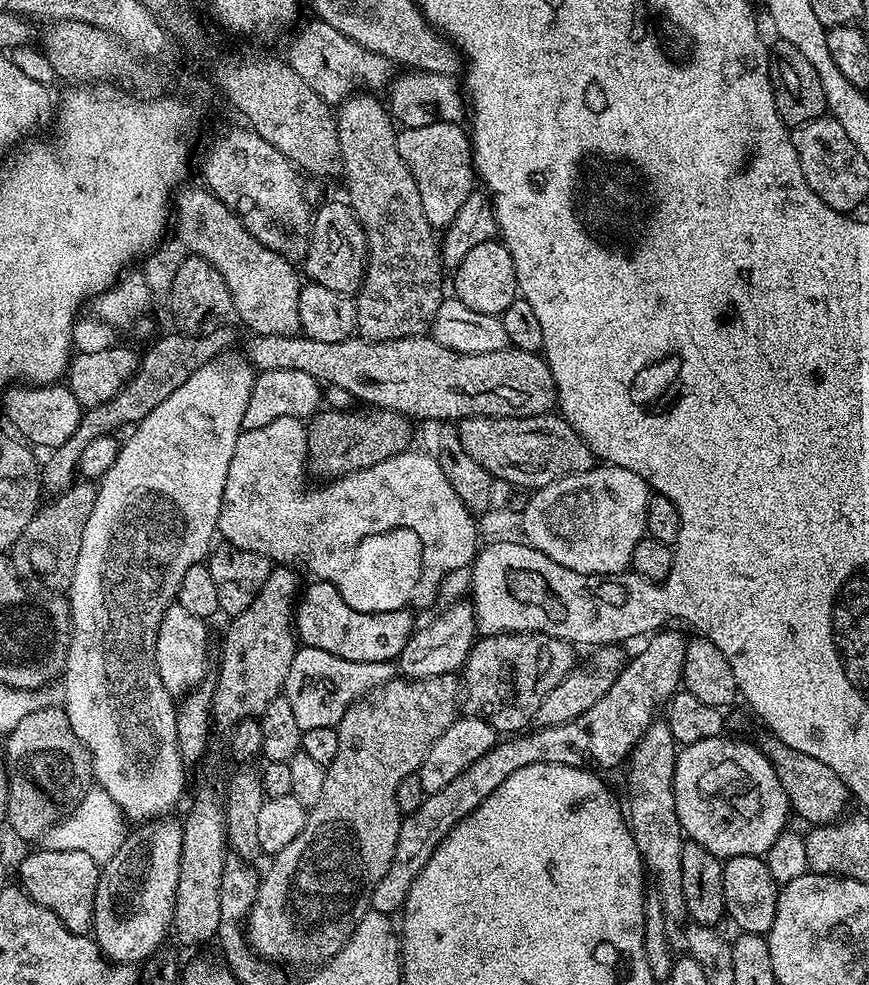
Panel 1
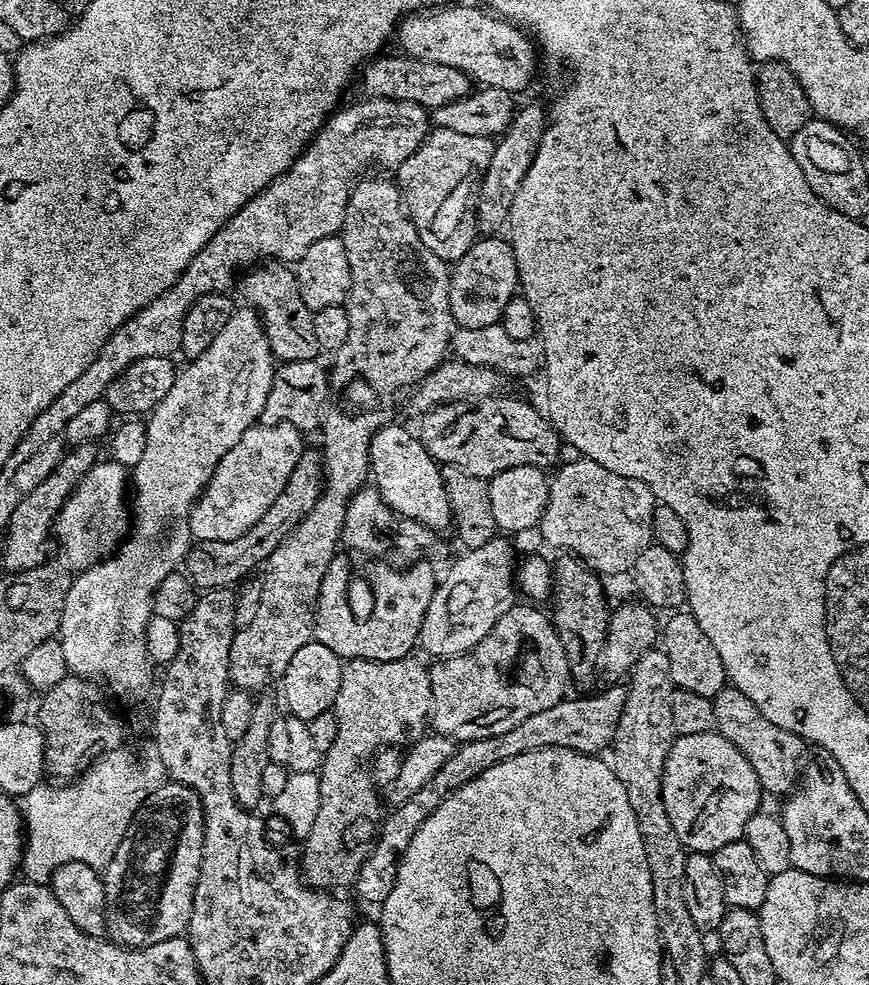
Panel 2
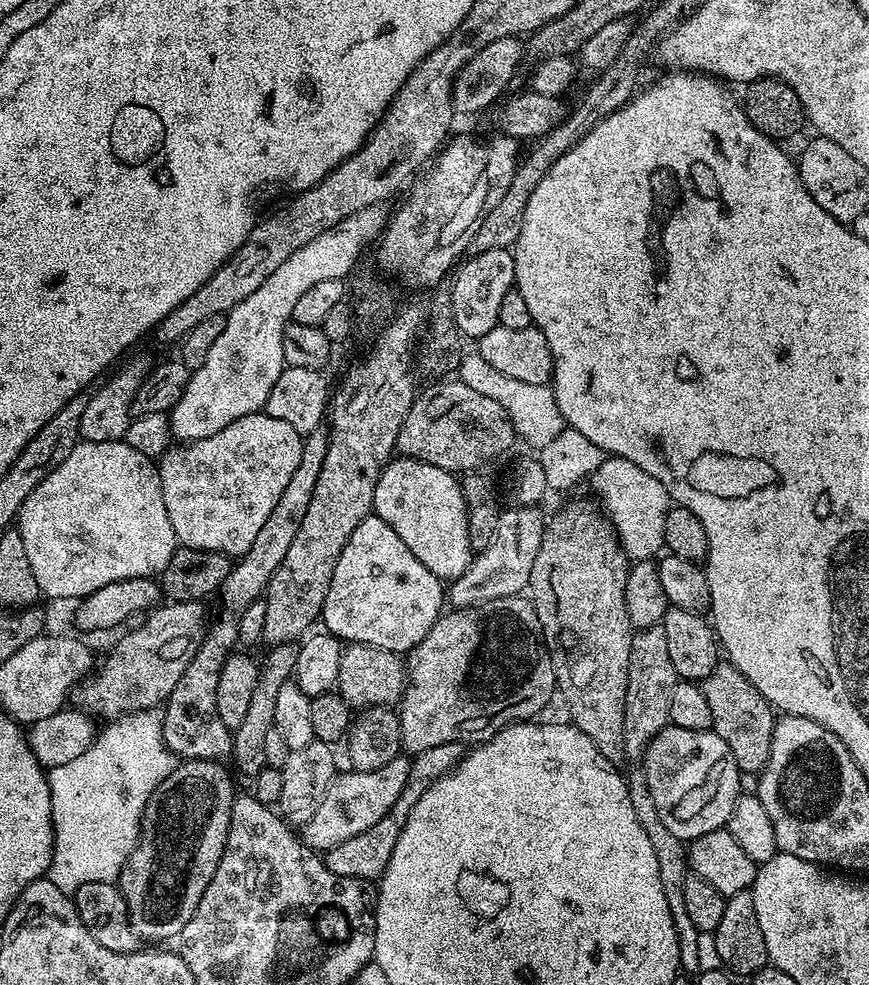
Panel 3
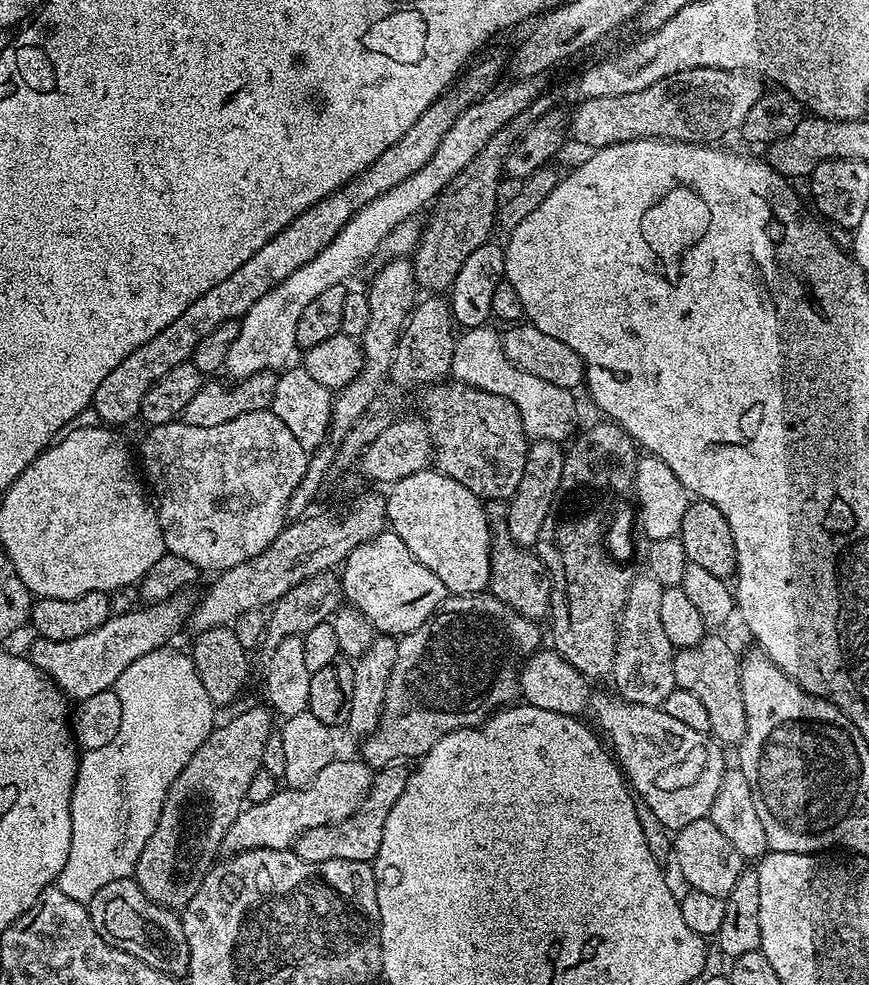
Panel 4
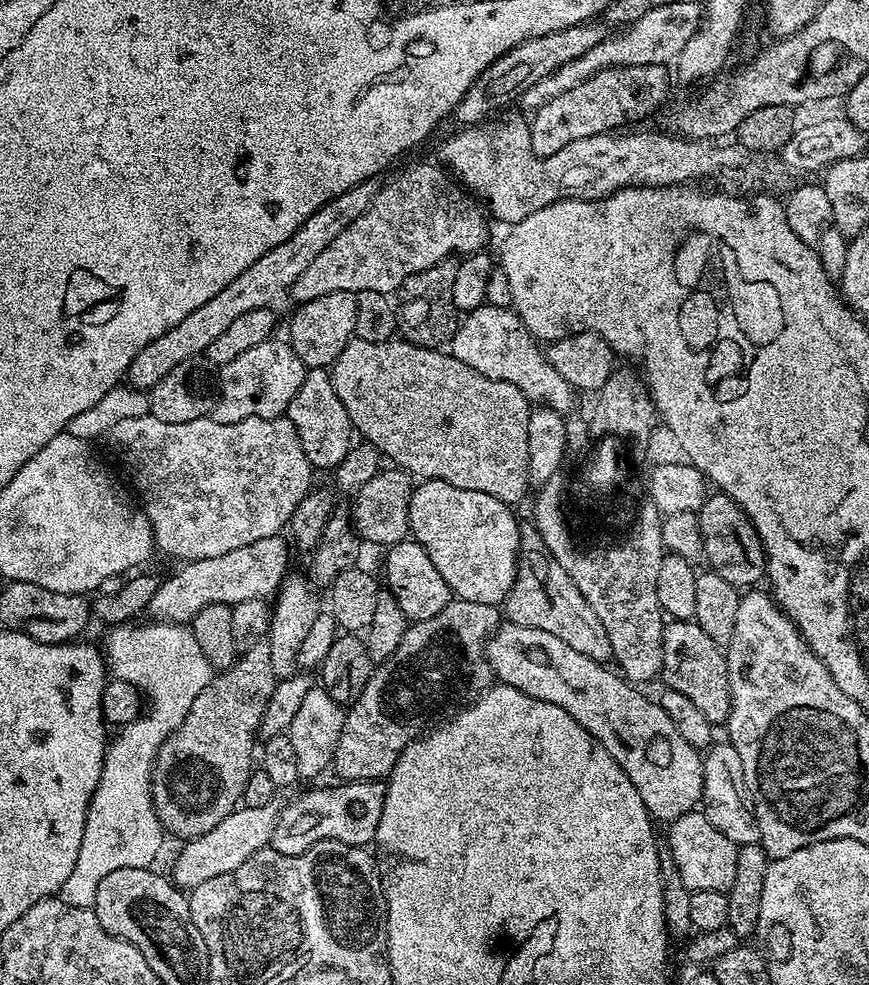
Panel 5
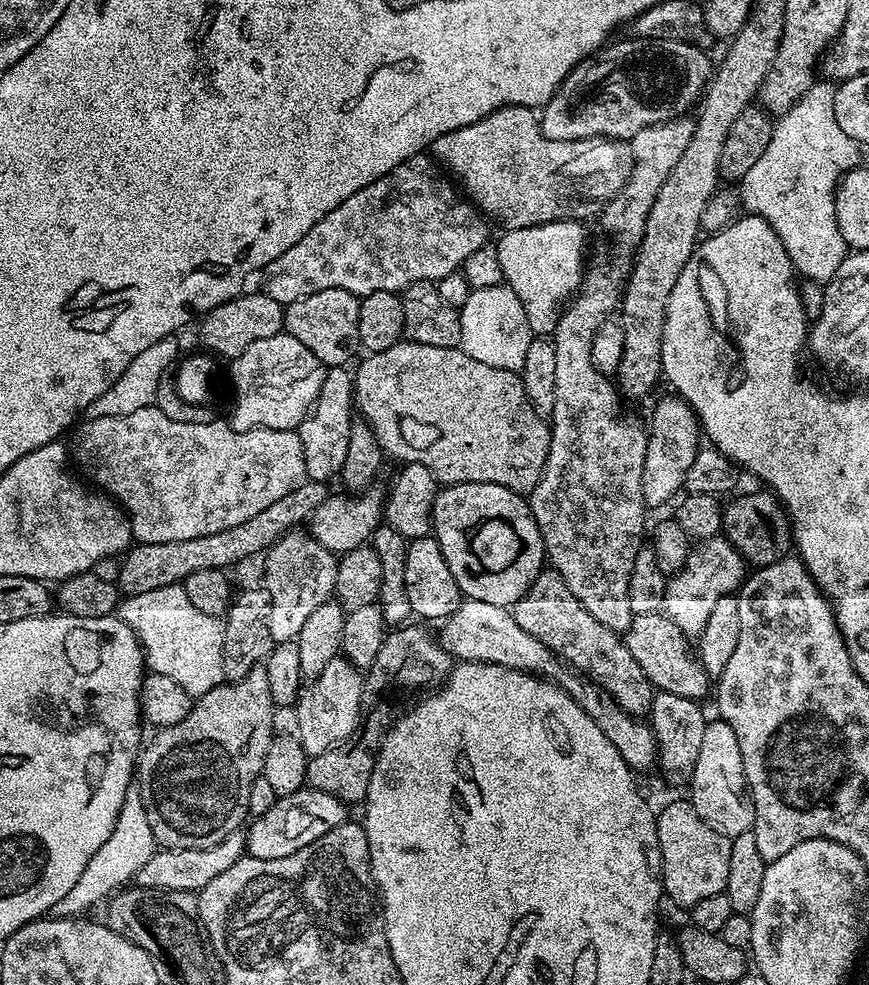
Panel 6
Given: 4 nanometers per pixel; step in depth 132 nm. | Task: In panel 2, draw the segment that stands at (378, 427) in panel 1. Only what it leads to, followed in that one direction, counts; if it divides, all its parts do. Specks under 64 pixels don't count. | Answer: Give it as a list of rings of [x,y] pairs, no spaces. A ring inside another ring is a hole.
[[[312,446],[305,447],[304,453],[300,455],[294,466],[294,470],[290,470],[290,478],[286,478],[286,486],[282,486],[282,494],[278,494],[278,498],[274,498],[274,502],[270,502],[270,510],[266,510],[266,514],[262,514],[260,521],[254,526],[250,526],[250,530],[246,530],[246,534],[242,534],[238,538],[230,538],[230,542],[195,541],[189,548],[187,556],[184,557],[183,571],[200,590],[227,588],[236,585],[238,580],[243,581],[248,576],[247,572],[252,572],[255,568],[257,571],[264,561],[270,558],[270,554],[274,554],[274,550],[278,550],[278,542],[282,542],[282,538],[286,538],[286,534],[290,534],[290,530],[294,530],[294,526],[298,526],[298,522],[302,522],[302,518],[310,512],[314,502],[318,500],[323,491],[324,462],[321,453],[317,449],[315,452]]]

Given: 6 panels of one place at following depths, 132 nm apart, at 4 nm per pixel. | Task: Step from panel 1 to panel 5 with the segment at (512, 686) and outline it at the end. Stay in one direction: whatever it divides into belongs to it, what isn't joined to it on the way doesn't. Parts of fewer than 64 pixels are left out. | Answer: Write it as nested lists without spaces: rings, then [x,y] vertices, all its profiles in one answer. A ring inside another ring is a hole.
[[[459,598],[449,599],[448,605],[438,610],[434,618],[409,623],[398,650],[373,667],[362,694],[347,709],[342,734],[332,759],[332,768],[340,775],[339,779],[344,782],[383,781],[392,773],[394,762],[398,762],[402,750],[406,750],[411,740],[419,740],[429,729],[439,725],[442,718],[451,717],[491,688],[494,677],[484,645],[489,633],[499,628],[501,623],[502,612],[497,605],[466,602]]]

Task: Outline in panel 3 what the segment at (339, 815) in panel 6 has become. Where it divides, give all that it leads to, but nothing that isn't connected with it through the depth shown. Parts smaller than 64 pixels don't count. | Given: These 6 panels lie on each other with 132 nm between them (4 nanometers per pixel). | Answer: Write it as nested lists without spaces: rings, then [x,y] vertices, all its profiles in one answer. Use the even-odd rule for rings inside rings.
[[[459,743],[430,746],[430,750],[415,753],[410,760],[410,778],[406,782],[398,802],[394,802],[392,809],[381,820],[374,822],[374,826],[370,826],[370,830],[366,830],[362,834],[354,834],[354,838],[346,838],[346,842],[323,853],[324,865],[339,876],[354,878],[361,882],[379,881],[390,862],[390,854],[394,854],[394,842],[398,842],[398,834],[402,834],[402,826],[406,826],[406,818],[410,818],[410,810],[414,810],[414,806],[418,806],[418,798],[422,798],[422,794],[432,783],[459,765],[460,757],[465,755],[465,752],[465,745]]]

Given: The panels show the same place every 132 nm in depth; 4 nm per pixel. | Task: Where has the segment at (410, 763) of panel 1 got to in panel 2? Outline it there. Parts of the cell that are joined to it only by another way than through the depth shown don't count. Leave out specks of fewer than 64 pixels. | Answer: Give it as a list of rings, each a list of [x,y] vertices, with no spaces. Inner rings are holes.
[[[411,655],[403,656],[397,660],[349,660],[342,667],[342,682],[338,686],[338,698],[336,699],[335,713],[338,722],[338,735],[334,738],[334,746],[330,746],[330,750],[324,752],[324,760],[320,763],[318,775],[320,778],[320,805],[318,806],[318,814],[314,817],[314,826],[310,826],[310,834],[303,837],[304,844],[304,868],[302,864],[302,876],[311,887],[317,890],[344,890],[347,886],[355,885],[356,876],[360,872],[360,867],[364,865],[364,861],[368,859],[368,855],[372,853],[373,843],[378,835],[378,825],[382,820],[382,811],[380,812],[380,800],[382,804],[382,796],[375,792],[372,779],[372,760],[376,757],[376,753],[381,748],[390,748],[393,746],[408,746],[412,741],[419,740],[425,735],[426,725],[429,723],[432,715],[432,687],[430,686],[430,678],[428,677],[428,668],[420,665],[418,661],[412,660]]]

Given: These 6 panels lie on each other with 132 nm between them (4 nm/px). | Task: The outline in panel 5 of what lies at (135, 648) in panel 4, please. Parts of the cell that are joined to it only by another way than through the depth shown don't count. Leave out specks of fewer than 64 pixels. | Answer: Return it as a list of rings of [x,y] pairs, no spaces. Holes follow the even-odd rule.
[[[283,535],[270,538],[258,538],[258,542],[250,542],[250,546],[238,546],[238,550],[229,550],[226,554],[218,554],[218,558],[202,558],[190,560],[179,565],[180,568],[173,576],[163,577],[160,580],[160,589],[154,594],[154,598],[148,603],[147,611],[153,612],[153,617],[164,622],[174,624],[188,624],[206,606],[211,604],[226,604],[233,606],[250,599],[267,601],[279,589],[282,581],[289,575],[288,550],[289,541]]]

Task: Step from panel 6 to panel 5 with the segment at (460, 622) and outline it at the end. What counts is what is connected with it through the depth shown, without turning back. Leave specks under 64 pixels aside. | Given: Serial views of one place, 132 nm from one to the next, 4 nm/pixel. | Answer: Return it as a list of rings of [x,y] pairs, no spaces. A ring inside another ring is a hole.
[[[511,622],[501,623],[487,637],[484,652],[492,667],[492,675],[499,683],[514,686],[514,690],[522,690],[522,694],[530,694],[530,698],[562,706],[562,710],[566,710],[566,714],[570,714],[578,726],[587,730],[604,747],[606,754],[610,754],[610,758],[622,766],[626,778],[634,782],[634,790],[638,790],[653,821],[674,821],[701,803],[704,795],[704,762],[701,753],[690,746],[682,734],[678,734],[678,726],[670,714],[662,710],[659,702],[653,697],[651,700],[643,696],[636,689],[639,687],[625,680],[619,671],[613,670],[607,663],[586,658],[586,654],[578,654],[578,650],[566,646],[562,638],[554,638],[554,634],[546,630],[534,630],[530,626],[518,626]]]

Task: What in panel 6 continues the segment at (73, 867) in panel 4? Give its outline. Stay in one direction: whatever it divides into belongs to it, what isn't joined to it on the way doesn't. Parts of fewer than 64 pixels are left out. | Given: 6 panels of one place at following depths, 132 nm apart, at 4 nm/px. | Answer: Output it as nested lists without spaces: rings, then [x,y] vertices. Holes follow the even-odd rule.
[[[183,583],[158,586],[158,590],[147,594],[124,596],[118,605],[118,619],[136,635],[145,665],[153,672],[174,678],[188,696],[198,698],[214,685],[225,683],[222,668],[225,621],[202,614],[202,610],[193,606],[190,598],[186,598]],[[130,790],[124,799],[122,810],[118,814],[118,822],[114,826],[114,830],[110,834],[110,838],[106,838],[106,842],[102,842],[102,846],[98,846],[98,852],[94,854],[94,858],[90,858],[90,862],[86,866],[86,870],[82,870],[82,878],[78,878],[78,882],[74,882],[74,886],[66,894],[66,898],[62,898],[55,906],[55,911],[62,916],[79,917],[87,908],[92,908],[96,903],[107,901],[117,890],[123,889],[141,870],[146,866],[146,862],[152,857],[153,852],[157,851],[158,845],[154,834],[150,830],[150,822],[146,819],[146,810],[140,801],[140,793],[136,790]]]

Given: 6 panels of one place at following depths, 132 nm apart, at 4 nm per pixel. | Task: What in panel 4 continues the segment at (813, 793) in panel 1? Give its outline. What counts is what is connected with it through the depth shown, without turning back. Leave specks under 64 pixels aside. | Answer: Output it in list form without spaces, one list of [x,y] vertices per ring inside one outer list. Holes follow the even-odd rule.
[[[708,634],[700,643],[679,649],[673,655],[674,678],[677,688],[690,690],[706,706],[710,714],[708,732],[721,745],[739,745],[746,734],[746,706],[742,703],[742,682],[740,681],[740,656],[720,634]]]

